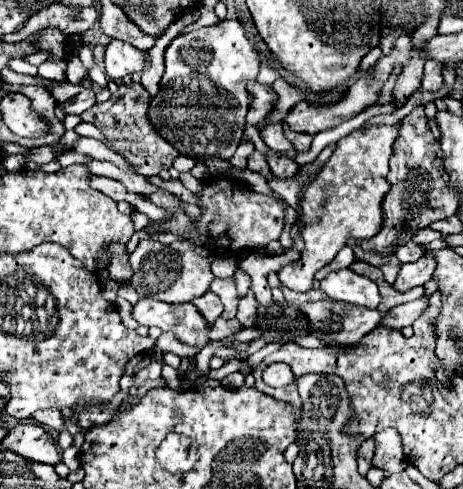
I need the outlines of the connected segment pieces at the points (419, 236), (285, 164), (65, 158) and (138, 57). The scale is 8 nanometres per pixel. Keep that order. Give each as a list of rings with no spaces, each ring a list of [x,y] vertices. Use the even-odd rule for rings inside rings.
[[[423,228],[423,230],[419,230],[419,232],[415,234],[413,242],[419,244],[419,246],[427,246],[427,244],[431,244],[431,242],[437,240],[437,238],[441,238],[439,232],[435,232],[435,230],[431,230],[431,228]]]
[[[267,156],[267,160],[269,160],[269,166],[271,166],[271,172],[273,172],[273,176],[275,178],[293,178],[295,174],[297,174],[297,170],[299,170],[299,166],[293,162],[293,160],[289,160],[289,158],[279,158],[279,156]]]
[[[75,150],[61,153],[57,158],[54,158],[53,161],[59,163],[62,168],[73,164],[84,164],[92,160],[92,158],[82,155]]]
[[[111,40],[105,54],[105,72],[109,80],[117,82],[127,74],[141,72],[145,68],[145,60],[145,52],[139,52],[135,46],[121,40]]]

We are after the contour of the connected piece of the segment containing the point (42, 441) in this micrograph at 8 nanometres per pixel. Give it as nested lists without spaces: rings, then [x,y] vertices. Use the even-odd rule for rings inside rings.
[[[17,424],[7,432],[1,442],[1,450],[11,450],[25,460],[41,464],[59,464],[61,454],[51,434],[39,424]]]

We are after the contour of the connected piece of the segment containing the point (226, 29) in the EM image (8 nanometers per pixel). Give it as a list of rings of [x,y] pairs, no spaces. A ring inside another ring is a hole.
[[[223,20],[215,26],[181,34],[171,42],[165,52],[165,74],[161,78],[161,90],[151,102],[149,118],[155,124],[157,132],[183,156],[189,156],[193,160],[229,160],[243,140],[245,114],[251,104],[247,84],[255,80],[257,74],[259,54],[253,50],[253,44],[245,38],[245,30],[237,20]],[[183,110],[191,110],[191,120],[183,120]]]

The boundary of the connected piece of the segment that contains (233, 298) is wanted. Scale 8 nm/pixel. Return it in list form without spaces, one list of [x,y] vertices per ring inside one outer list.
[[[215,278],[211,284],[211,292],[217,294],[225,306],[223,310],[223,318],[235,318],[237,314],[237,304],[239,304],[239,292],[235,288],[235,280],[233,278]]]

